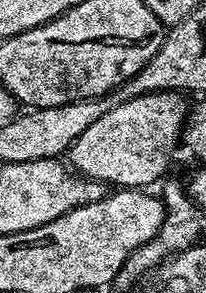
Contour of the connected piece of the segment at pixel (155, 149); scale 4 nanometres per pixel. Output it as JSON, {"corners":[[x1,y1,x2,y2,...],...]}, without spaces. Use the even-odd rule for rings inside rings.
{"corners":[[182,91,176,92,149,92,132,100,121,102,109,110,109,114,101,114,81,138,71,143,69,149,69,164,81,176,88,176,90,180,101,180,104,185,114,186,116,189,137,188,146,189,147,184,158,185,164,179,167,167,171,164,171,155,175,147,180,147,181,137,185,132,185,125,189,115,188,97]]}

